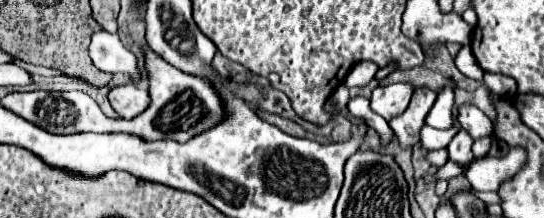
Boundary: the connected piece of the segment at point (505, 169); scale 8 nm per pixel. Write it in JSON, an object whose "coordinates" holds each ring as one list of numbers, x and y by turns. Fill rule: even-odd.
{"coordinates":[[511,148,503,158,483,158,467,170,469,184,479,192,499,192,505,180,511,180,525,166,525,148]]}

